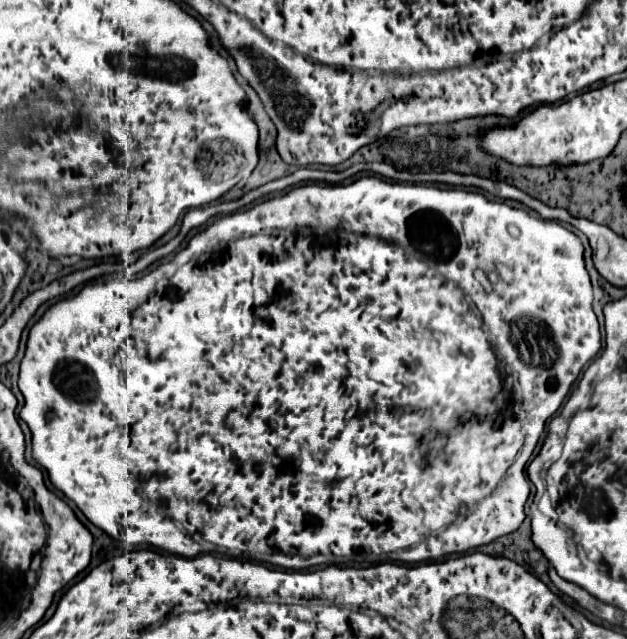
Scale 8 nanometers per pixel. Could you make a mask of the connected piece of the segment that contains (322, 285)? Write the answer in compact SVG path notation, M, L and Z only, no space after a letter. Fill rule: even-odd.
M363 176L351 184L345 184L345 186L313 182L305 184L305 186L291 188L289 192L269 198L261 204L255 204L253 208L249 208L245 212L237 212L231 216L223 216L221 220L215 220L211 226L197 232L189 240L189 244L181 252L177 252L169 262L153 268L151 272L143 274L141 278L139 276L113 278L109 282L87 284L77 296L59 300L57 304L53 304L29 332L27 352L21 362L21 374L19 374L19 388L25 396L25 406L21 408L19 416L21 416L21 420L27 422L31 434L33 434L33 442L31 442L33 444L31 446L33 460L49 472L51 484L59 492L63 492L69 500L73 500L75 506L87 516L89 522L93 522L97 528L105 530L109 536L121 538L127 544L133 544L133 546L149 544L149 546L161 548L169 554L183 556L183 558L195 558L201 552L203 554L215 552L215 546L217 546L217 548L227 548L227 550L251 556L251 560L255 560L255 562L269 562L269 564L289 568L289 570L303 570L303 568L317 566L323 562L335 564L341 560L351 560L351 564L369 564L369 566L381 564L383 560L401 560L401 562L411 562L411 564L439 560L439 558L445 558L447 554L463 554L463 552L473 550L477 546L489 544L499 536L511 534L525 520L524 506L531 488L530 480L528 478L526 480L525 477L526 463L545 432L547 420L559 410L559 406L563 404L571 386L575 384L577 376L581 374L583 366L601 348L599 324L597 324L597 316L593 312L591 302L593 302L593 288L591 288L591 280L589 280L589 274L587 274L585 262L583 262L583 244L571 230L567 230L559 222L529 216L525 210L517 210L505 202L489 202L483 194L469 192L469 190L460 187L439 187L431 183L391 182L391 180L383 180L377 176ZM499 264L507 264L507 268L511 268L513 282L507 284L503 278L499 278L497 282L491 282L491 290L485 290L481 284L477 284L477 280L473 276L475 270L483 270L485 274L491 274L491 272L495 272L495 268ZM55 382L65 382L65 392L59 392L59 388L55 388ZM433 532L435 532L435 542L423 542Z

